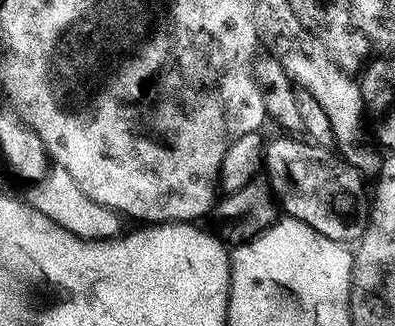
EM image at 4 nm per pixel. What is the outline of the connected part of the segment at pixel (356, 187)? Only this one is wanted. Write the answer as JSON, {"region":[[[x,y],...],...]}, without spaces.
{"region":[[[279,134],[264,145],[264,162],[262,165],[263,175],[266,183],[272,190],[273,197],[277,205],[284,208],[289,217],[298,222],[306,222],[318,234],[326,234],[326,238],[347,241],[348,235],[352,232],[352,223],[356,220],[356,195],[363,190],[362,173],[357,168],[351,168],[345,160],[341,160],[335,151],[329,150],[324,146],[317,146],[307,139],[297,138],[292,134]]]}

